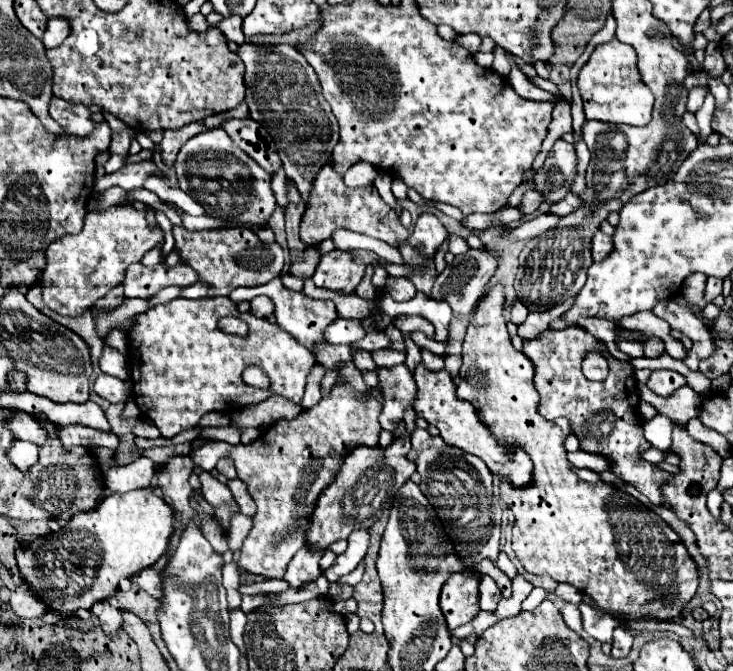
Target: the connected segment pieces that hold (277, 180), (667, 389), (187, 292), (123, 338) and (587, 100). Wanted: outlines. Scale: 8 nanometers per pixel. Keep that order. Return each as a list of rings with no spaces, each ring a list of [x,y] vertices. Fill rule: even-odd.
[[[282,169],[272,177],[272,189],[274,189],[274,195],[276,195],[278,205],[282,207],[282,211],[286,211],[288,197],[286,197],[286,177],[284,177],[284,171]]]
[[[660,369],[660,371],[652,371],[650,379],[648,379],[648,387],[662,397],[672,395],[678,387],[686,385],[686,379],[676,373],[676,371],[668,371],[668,369]]]
[[[194,283],[190,287],[184,287],[180,297],[186,297],[186,299],[200,299],[200,297],[206,297],[208,293],[208,285],[206,283]]]
[[[114,329],[114,331],[110,331],[110,335],[108,335],[108,345],[126,355],[126,353],[128,353],[128,335],[122,333],[120,329]]]
[[[610,41],[594,49],[588,63],[580,71],[578,89],[584,99],[586,119],[596,119],[614,125],[634,125],[634,127],[644,127],[652,119],[654,96],[640,79],[640,71],[636,67],[636,51],[632,51],[632,47],[620,41]],[[600,87],[608,89],[608,103],[594,101],[594,93]]]

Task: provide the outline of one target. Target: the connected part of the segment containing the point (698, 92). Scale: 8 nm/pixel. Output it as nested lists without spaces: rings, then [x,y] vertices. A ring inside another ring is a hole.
[[[694,87],[690,93],[688,93],[688,111],[696,113],[700,109],[700,105],[704,103],[704,97],[708,93],[708,87]]]

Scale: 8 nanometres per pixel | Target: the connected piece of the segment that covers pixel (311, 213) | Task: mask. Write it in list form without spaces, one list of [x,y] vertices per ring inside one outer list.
[[[324,165],[312,185],[310,205],[300,223],[300,239],[306,245],[318,245],[326,239],[332,239],[332,235],[338,229],[348,229],[354,233],[362,233],[362,235],[386,241],[392,247],[400,247],[402,241],[388,239],[388,227],[382,223],[382,219],[388,215],[388,211],[390,211],[390,207],[380,199],[378,191],[372,185],[350,189],[344,185],[342,177],[330,165]]]

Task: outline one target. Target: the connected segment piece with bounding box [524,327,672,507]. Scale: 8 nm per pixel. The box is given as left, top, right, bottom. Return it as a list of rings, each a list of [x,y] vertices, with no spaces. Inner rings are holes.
[[[568,327],[564,331],[544,331],[542,339],[526,341],[524,353],[536,367],[534,385],[540,393],[540,415],[550,417],[568,417],[572,423],[572,433],[580,441],[580,449],[596,455],[604,455],[610,461],[610,471],[614,471],[626,485],[636,487],[642,495],[650,499],[654,507],[664,503],[660,495],[660,487],[672,479],[670,473],[658,469],[652,463],[646,463],[640,455],[652,445],[644,439],[642,425],[636,417],[636,407],[640,403],[640,395],[636,395],[636,377],[634,367],[630,363],[614,359],[610,353],[606,355],[610,373],[606,381],[596,383],[588,381],[582,375],[582,359],[588,351],[606,353],[608,349],[594,339],[588,331],[580,327]]]

